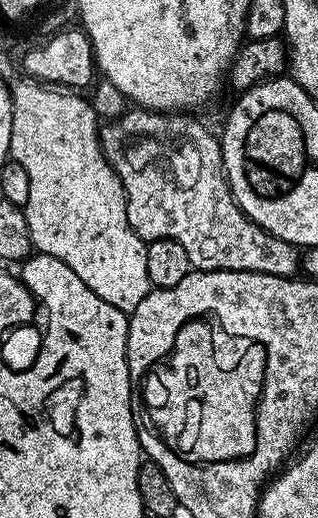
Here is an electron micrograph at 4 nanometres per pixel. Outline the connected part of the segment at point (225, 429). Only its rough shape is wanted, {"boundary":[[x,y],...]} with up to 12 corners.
{"boundary":[[202,318],[141,383],[150,424],[198,465],[254,452],[265,347],[209,377]]}

